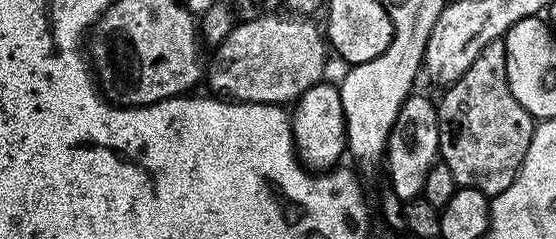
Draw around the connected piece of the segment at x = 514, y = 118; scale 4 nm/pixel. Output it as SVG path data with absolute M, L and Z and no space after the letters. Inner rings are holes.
M504 39L492 40L471 62L471 66L453 84L444 89L445 97L437 104L439 122L440 159L451 170L455 182L462 188L474 188L487 197L498 196L511 182L515 182L517 172L523 166L527 146L535 127L535 118L511 94L507 78L507 50Z

